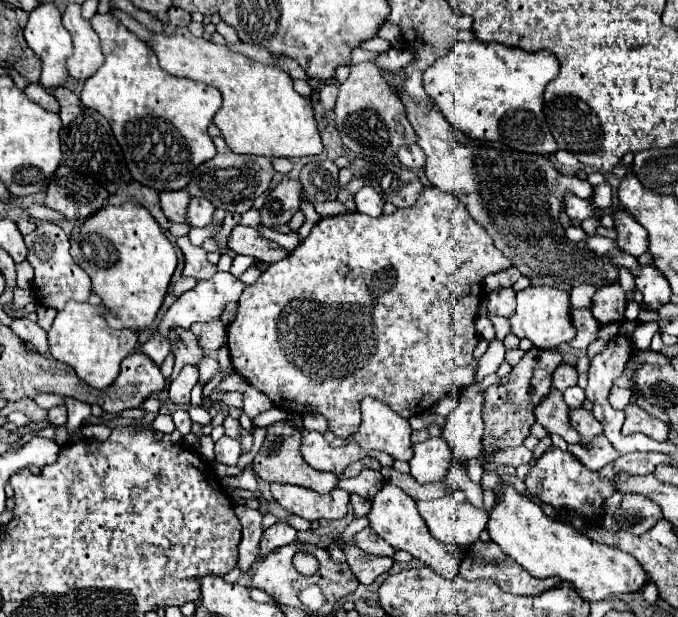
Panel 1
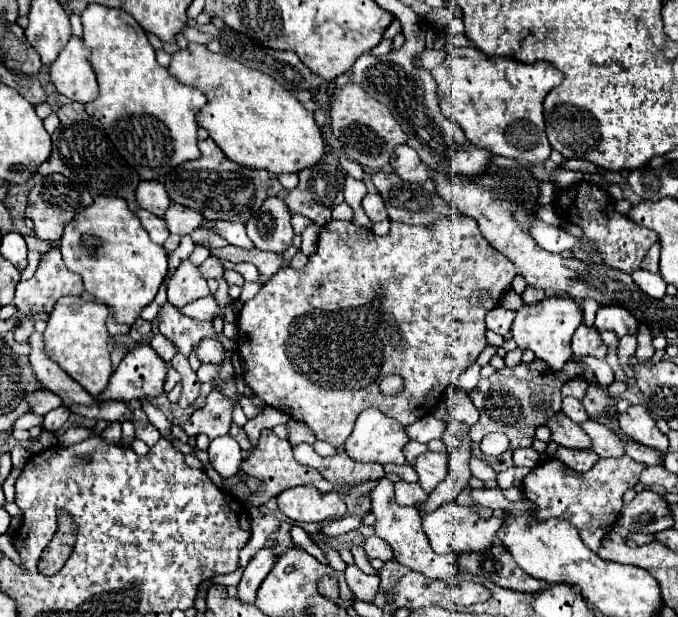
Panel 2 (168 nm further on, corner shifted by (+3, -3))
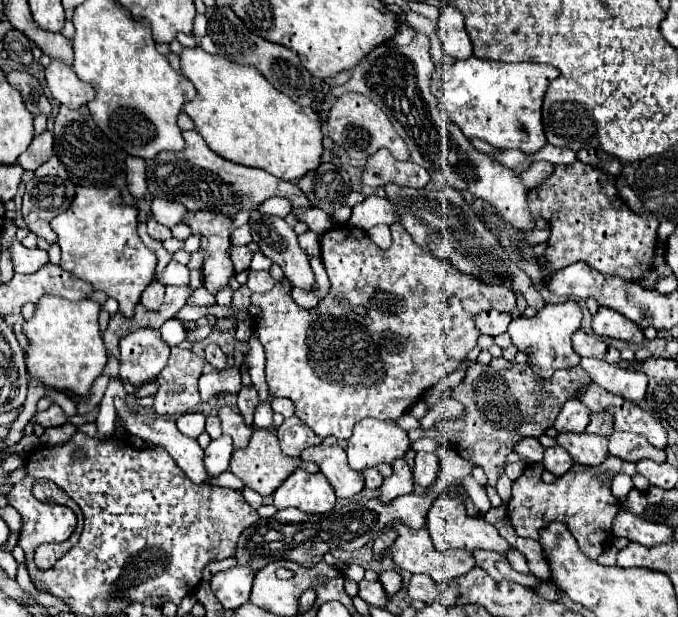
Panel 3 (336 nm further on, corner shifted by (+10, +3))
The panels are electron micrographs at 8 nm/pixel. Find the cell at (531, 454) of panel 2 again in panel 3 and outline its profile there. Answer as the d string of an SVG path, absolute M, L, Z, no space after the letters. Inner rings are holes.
M526 437L526 439L520 439L514 447L514 451L526 459L528 463L540 463L542 461L542 453L544 453L544 447L538 443L538 439L532 439L532 437Z

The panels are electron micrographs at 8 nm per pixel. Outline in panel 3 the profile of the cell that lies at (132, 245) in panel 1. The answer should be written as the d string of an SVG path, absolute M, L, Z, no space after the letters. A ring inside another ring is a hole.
M78 187L74 205L54 217L50 225L56 231L62 249L60 267L90 283L96 291L104 291L108 297L116 299L120 303L120 313L132 317L142 291L154 279L158 259L138 237L136 209L122 201L120 191L114 187Z

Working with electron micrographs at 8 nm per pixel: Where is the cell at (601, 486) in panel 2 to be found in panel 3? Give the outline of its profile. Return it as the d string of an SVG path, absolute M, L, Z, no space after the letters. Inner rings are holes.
M608 455L608 459L598 467L574 465L568 473L558 477L554 483L542 481L542 463L526 465L524 473L512 483L512 501L508 503L510 523L514 525L514 529L520 537L538 539L540 527L544 527L546 523L552 523L552 521L562 521L570 529L570 533L576 537L580 551L586 557L596 559L604 551L608 541L612 539L610 527L618 513L618 505L616 505L616 499L610 489L612 481L610 479L600 481L598 475L600 473L614 475L614 471L622 469L622 463L624 463L624 459Z

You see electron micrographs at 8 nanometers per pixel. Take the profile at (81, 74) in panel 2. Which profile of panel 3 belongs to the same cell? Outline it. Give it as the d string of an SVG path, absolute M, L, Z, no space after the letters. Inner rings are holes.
M52 59L46 67L46 83L52 97L62 105L80 107L94 99L94 89L78 79L72 65L60 59Z

